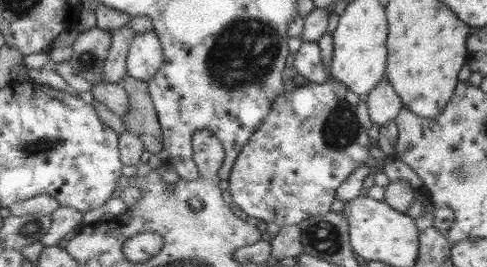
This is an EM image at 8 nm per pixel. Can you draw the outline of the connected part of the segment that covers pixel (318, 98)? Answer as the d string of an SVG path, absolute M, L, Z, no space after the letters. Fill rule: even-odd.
M332 77L322 84L309 83L296 90L287 90L274 98L268 116L235 159L226 191L228 201L238 205L249 217L276 223L280 227L296 225L328 213L338 187L370 157L370 128L365 97L348 90L346 85Z

